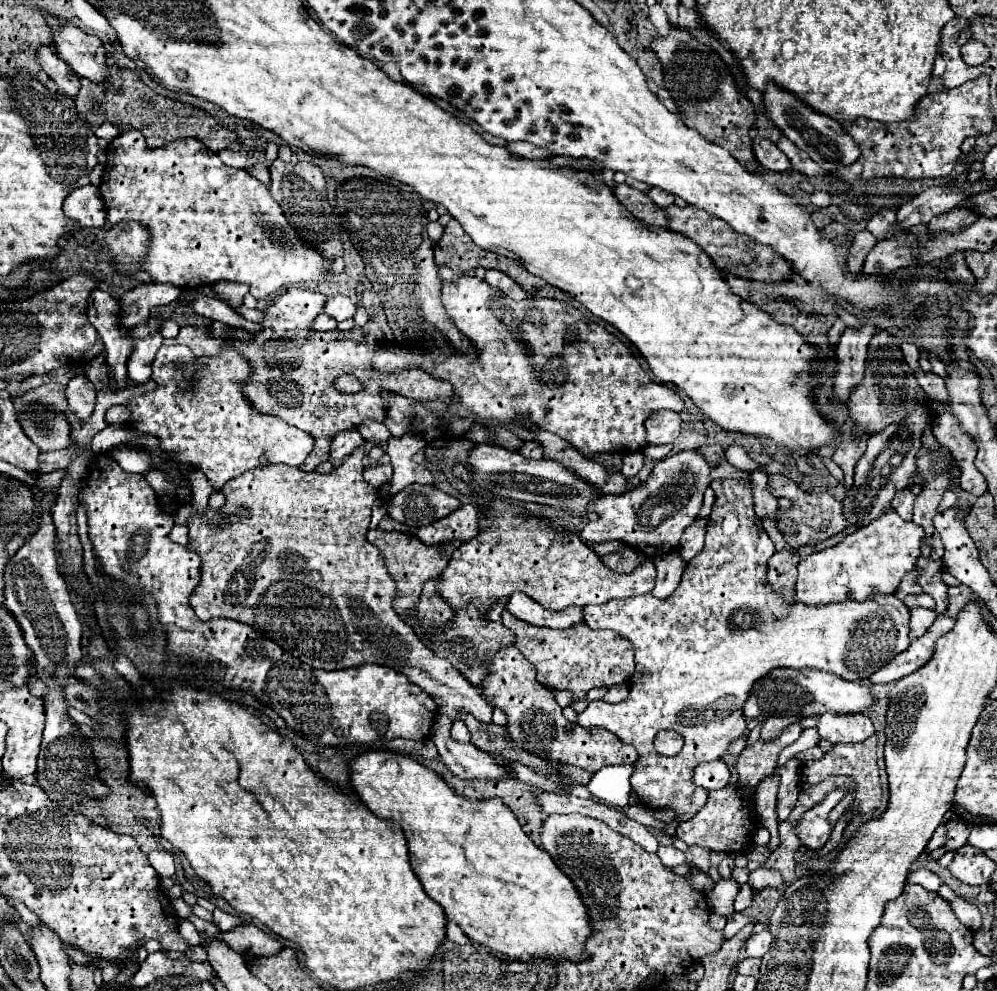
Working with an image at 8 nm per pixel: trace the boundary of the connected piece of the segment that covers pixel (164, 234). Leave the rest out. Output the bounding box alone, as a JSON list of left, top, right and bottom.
[99,129,331,299]

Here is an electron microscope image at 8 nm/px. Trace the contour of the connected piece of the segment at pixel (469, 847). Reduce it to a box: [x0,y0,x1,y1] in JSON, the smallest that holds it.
[351,751,593,961]

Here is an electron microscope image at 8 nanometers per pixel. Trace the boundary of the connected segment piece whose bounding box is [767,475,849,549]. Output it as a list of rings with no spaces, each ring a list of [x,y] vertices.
[[[769,475],[769,487],[767,489],[771,493],[785,495],[793,503],[793,507],[789,511],[779,511],[779,515],[777,515],[779,531],[787,535],[785,539],[791,545],[791,549],[799,549],[799,547],[809,545],[809,543],[825,541],[825,539],[837,535],[837,533],[841,533],[849,525],[845,521],[845,513],[843,513],[841,501],[837,501],[831,493],[805,493],[805,491],[799,489],[797,483],[793,483],[785,475]]]

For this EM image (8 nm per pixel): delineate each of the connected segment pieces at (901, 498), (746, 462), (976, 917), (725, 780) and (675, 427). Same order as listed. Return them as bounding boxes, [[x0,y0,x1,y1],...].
[[891,489,915,519],[725,445,759,471],[939,885,981,931],[693,759,731,791],[645,411,681,445]]

